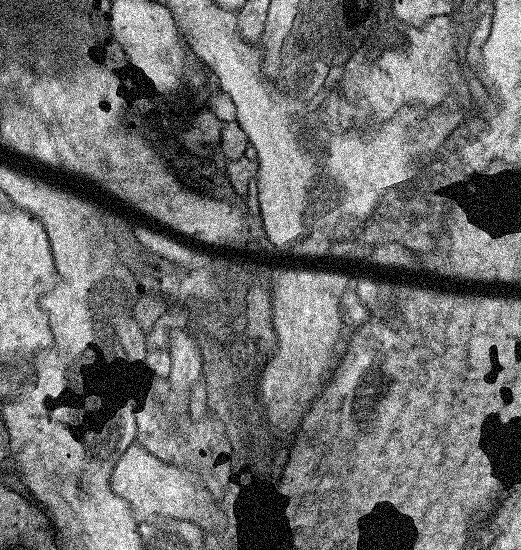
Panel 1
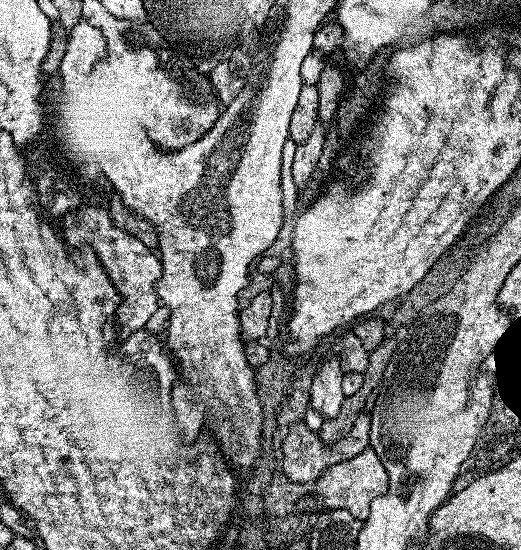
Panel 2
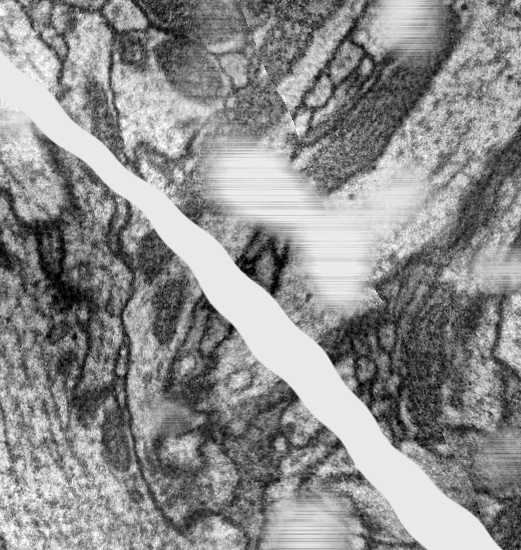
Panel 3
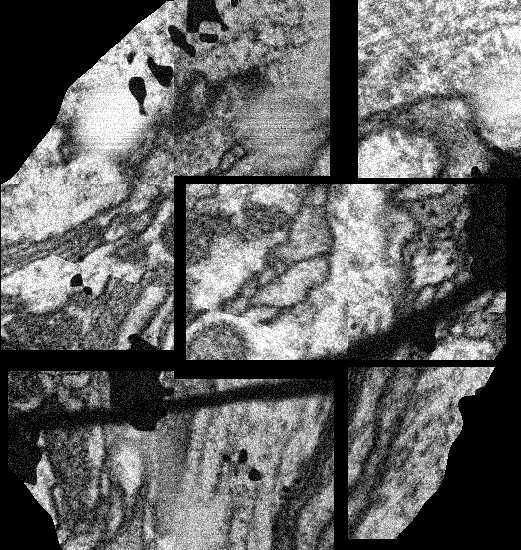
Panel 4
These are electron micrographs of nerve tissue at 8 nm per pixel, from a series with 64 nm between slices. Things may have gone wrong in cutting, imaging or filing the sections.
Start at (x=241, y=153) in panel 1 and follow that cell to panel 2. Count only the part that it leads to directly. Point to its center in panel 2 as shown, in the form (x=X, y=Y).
(x=301, y=123)

